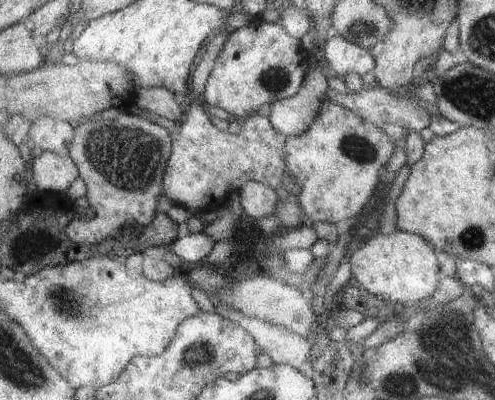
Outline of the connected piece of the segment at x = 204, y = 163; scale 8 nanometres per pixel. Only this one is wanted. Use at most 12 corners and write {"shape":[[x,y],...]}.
{"shape":[[193,104],[164,194],[190,214],[221,210],[249,181],[277,190],[287,137],[266,112],[236,135]]}

